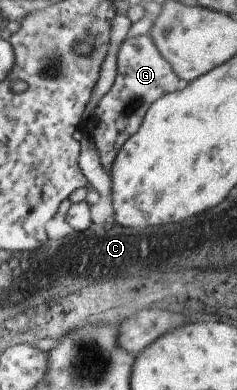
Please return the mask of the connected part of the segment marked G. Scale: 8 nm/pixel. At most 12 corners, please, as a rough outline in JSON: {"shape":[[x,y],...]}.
{"shape":[[150,34],[126,38],[83,120],[108,178],[161,96],[182,88]]}

